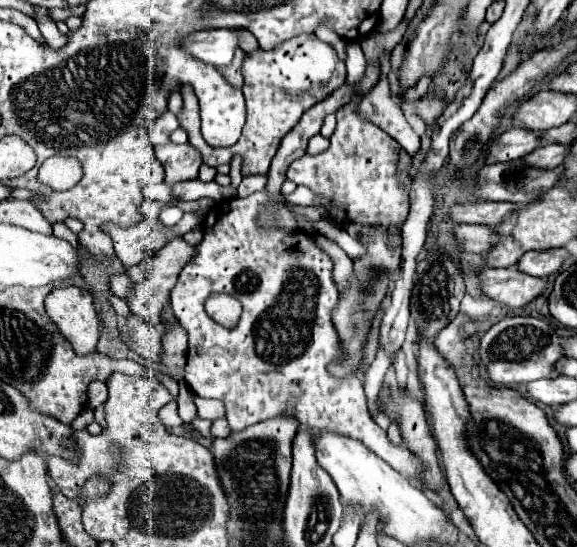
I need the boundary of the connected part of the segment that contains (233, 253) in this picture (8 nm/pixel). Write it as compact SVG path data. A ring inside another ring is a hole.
M262 190L262 192L256 192L256 194L250 194L248 198L232 198L232 200L226 200L226 202L216 202L216 204L208 210L208 214L206 214L206 218L204 218L204 222L202 222L204 238L202 238L202 242L198 244L198 252L196 252L196 256L182 268L182 272L180 272L180 276L178 276L178 282L176 282L176 286L172 288L172 294L170 294L172 310L176 310L174 316L178 318L180 326L184 326L184 330L186 330L186 334L188 334L188 352L186 352L186 360L188 360L188 362L186 362L186 376L184 376L186 384L190 386L190 390L192 390L196 396L200 396L200 398L218 398L218 400L222 400L222 402L226 404L226 418L228 418L228 424L230 424L232 432L240 432L240 430L244 430L244 428L248 428L248 426L252 426L252 424L258 424L258 422L262 422L262 420L268 420L268 418L280 418L280 416L284 416L284 418L294 418L294 420L300 422L300 426L312 426L314 430L330 430L330 432L336 432L336 434L346 434L346 436L350 436L350 438L362 442L368 450L372 450L376 456L380 456L384 462L388 462L388 464L390 464L394 470L398 470L402 476L406 476L406 478L410 478L410 480L414 480L414 482L420 482L420 480L422 480L422 460L420 460L420 458L414 458L414 454L410 454L408 448L392 444L392 442L388 440L386 432L370 418L368 408L366 408L366 394L364 394L364 388L362 388L360 378L358 378L356 374L350 374L350 376L346 376L346 378L334 378L332 374L328 374L326 366L328 366L330 362L334 362L334 360L338 358L338 352L340 352L340 340L338 340L338 334L336 334L336 330L334 330L334 324L330 322L332 308L336 306L336 300L338 300L338 288L334 286L334 278L332 278L332 260L330 260L330 256L328 256L326 252L322 252L322 250L314 244L314 240L308 238L308 234L304 234L304 232L284 232L284 230L276 230L276 228L274 228L274 230L262 230L262 228L258 226L260 214L264 214L264 212L266 212L266 214L276 214L276 210L278 210L276 202L274 202L264 190ZM214 292L218 292L218 294L230 294L230 296L234 296L236 300L242 302L244 312L242 312L242 318L240 318L240 322L238 322L236 328L230 328L230 330L228 330L228 328L216 324L216 322L206 314L204 302L206 302L208 296L214 294Z

